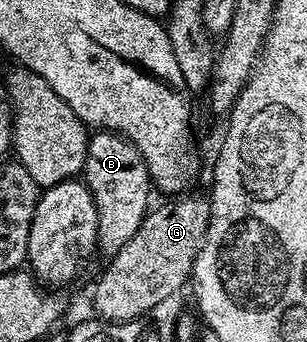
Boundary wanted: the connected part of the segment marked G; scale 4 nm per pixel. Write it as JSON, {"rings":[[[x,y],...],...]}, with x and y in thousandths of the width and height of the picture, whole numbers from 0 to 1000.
{"rings":[[[580,567],[544,596],[492,605],[476,623],[469,649],[417,708],[355,757],[358,775],[332,795],[319,833],[306,842],[306,901],[316,933],[365,947],[401,947],[410,936],[459,939],[472,912],[498,906],[511,889],[537,883],[550,865],[567,865],[593,839],[609,839],[612,822],[632,804],[632,769],[671,705],[684,658],[684,591],[668,570],[619,573]]]}

